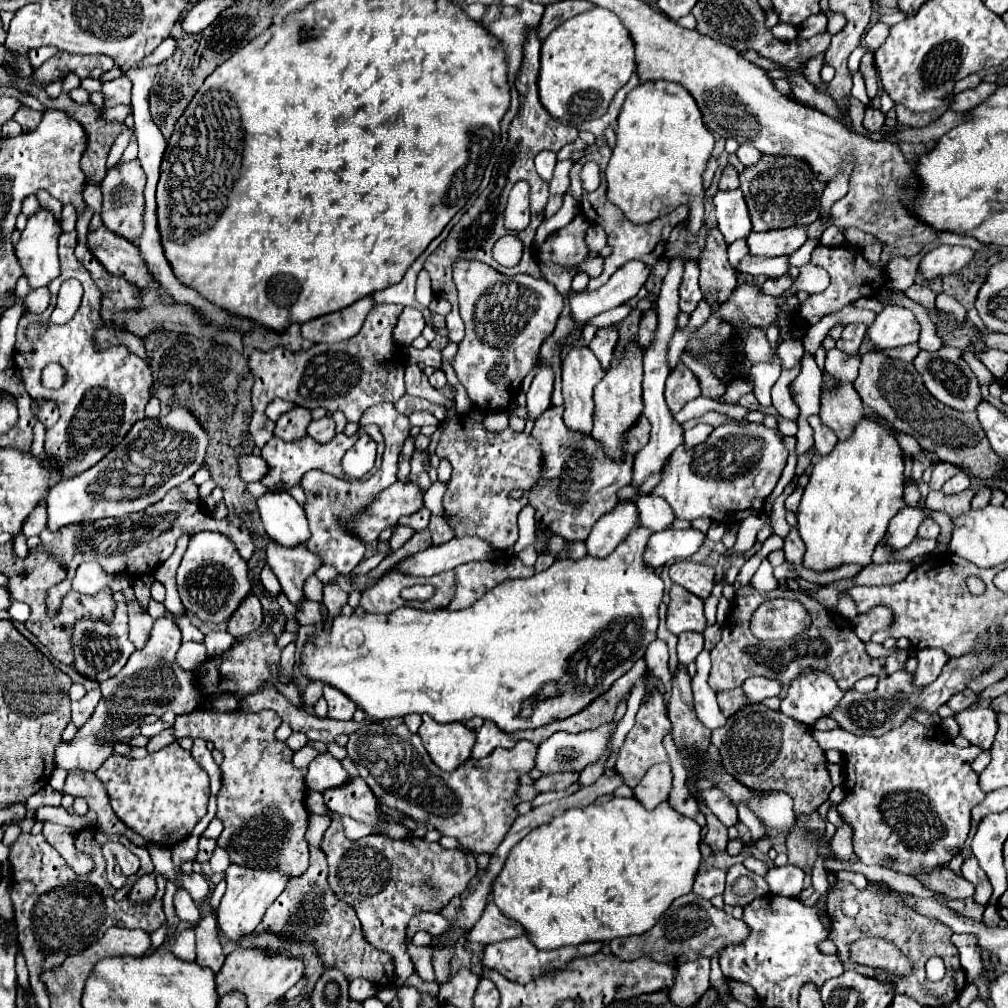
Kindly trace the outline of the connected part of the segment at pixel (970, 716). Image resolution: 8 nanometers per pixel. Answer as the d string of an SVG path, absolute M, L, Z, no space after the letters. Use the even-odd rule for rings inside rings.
M974 705L954 715L954 719L960 725L960 735L966 737L972 745L980 745L984 749L992 747L998 723L996 713L990 707Z

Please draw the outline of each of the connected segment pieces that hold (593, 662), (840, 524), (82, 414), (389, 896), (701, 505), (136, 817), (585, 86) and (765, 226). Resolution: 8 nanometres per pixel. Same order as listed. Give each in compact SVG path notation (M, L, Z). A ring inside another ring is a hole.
M638 527L636 531L632 531L632 535L628 535L628 539L624 543L620 543L620 547L616 547L616 551L612 551L608 557L592 557L586 555L578 561L572 559L556 559L552 563L552 567L548 567L542 573L534 573L528 579L510 579L504 581L500 585L496 585L494 589L486 591L472 607L464 609L464 611L448 611L448 609L434 609L434 611L418 611L412 607L400 607L398 611L394 611L392 615L372 615L366 613L364 617L352 615L352 617L336 617L332 623L332 631L320 631L318 635L314 635L302 653L302 673L310 679L310 681L324 681L328 685L334 685L336 689L344 691L358 707L362 707L368 717L372 719L390 719L390 717L404 717L410 713L428 713L434 721L438 723L452 723L452 721L468 721L472 717L482 717L482 719L492 719L502 731L516 731L516 729L534 729L540 725L550 723L552 719L564 719L574 715L576 711L580 711L580 707L586 707L592 699L600 697L604 691L610 689L610 685L624 675L626 671L632 669L632 665L644 657L646 645L650 641L656 639L656 631L660 625L660 617L658 617L658 607L662 603L662 595L664 595L664 583L660 579L660 575L656 575L656 571L652 567L648 567L644 563L644 547L650 539L652 531L648 531L646 527Z
M870 417L860 419L852 435L844 441L838 441L836 447L828 455L816 459L812 467L810 481L804 489L798 509L798 531L806 543L804 565L814 571L840 567L846 563L870 565L874 547L886 533L890 519L904 507L902 489L904 489L904 451L898 445L894 427L882 423L882 419Z
M74 231L62 233L58 243L60 275L48 285L52 301L42 315L28 313L20 319L16 333L16 347L14 347L14 363L24 377L26 391L34 397L54 399L60 407L58 423L46 431L44 449L60 463L64 479L78 475L80 471L86 471L88 467L96 465L116 443L120 443L120 439L128 433L128 427L132 427L134 421L146 417L144 407L148 403L148 389L152 387L150 365L140 357L136 357L134 353L130 353L128 347L124 345L114 345L110 349L96 347L96 333L106 325L100 317L102 293L96 287L88 269L84 269L84 265L76 259L74 247L76 247L76 233ZM72 277L76 277L84 287L82 305L76 311L74 319L66 325L50 325L46 335L42 335L34 343L26 341L24 337L26 325L32 321L48 321L62 281ZM48 363L58 363L66 369L66 381L60 389L46 389L40 383L42 369Z
M332 821L328 831L324 833L322 841L322 851L328 859L328 883L336 897L348 905L354 907L362 929L364 937L378 949L386 951L392 961L394 961L394 973L396 973L396 985L402 985L406 977L414 971L414 965L408 955L408 945L406 945L406 927L410 919L422 911L432 911L440 913L456 895L460 895L470 879L476 875L476 857L466 855L462 851L448 851L440 843L428 843L426 839L390 839L388 835L368 835L358 841L346 839L342 825L338 821Z
M726 423L716 427L698 447L686 449L680 445L668 457L662 479L652 489L652 495L666 499L678 519L710 517L716 523L736 523L762 513L764 501L776 487L786 459L788 449L782 445L778 431L766 429L762 423L746 427ZM752 451L758 451L758 461L750 461Z
M178 743L148 753L144 759L130 759L114 753L108 763L96 771L96 777L104 783L116 817L128 829L142 835L146 843L168 849L178 845L208 811L208 773L196 763L192 753Z
M596 7L568 19L542 43L538 91L546 111L570 125L602 117L616 91L636 73L636 51L630 33L608 9Z
M762 155L756 165L750 165L740 173L740 189L744 191L754 231L770 231L814 223L820 213L820 195L824 191L824 183L820 183L812 175L810 167L800 163L800 159Z

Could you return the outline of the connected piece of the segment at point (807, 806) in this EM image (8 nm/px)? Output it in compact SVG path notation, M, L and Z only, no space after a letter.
M762 703L748 705L728 717L724 727L712 731L712 745L718 747L726 771L746 787L780 789L792 795L796 815L818 809L834 787L826 771L824 751L812 739L810 729Z

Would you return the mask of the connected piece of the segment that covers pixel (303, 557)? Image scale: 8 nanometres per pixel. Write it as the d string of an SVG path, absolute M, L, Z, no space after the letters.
M270 539L266 547L266 561L276 573L282 593L290 599L292 605L300 607L300 603L306 599L302 585L322 565L320 559L316 559L316 555L312 555L304 545L284 547Z

